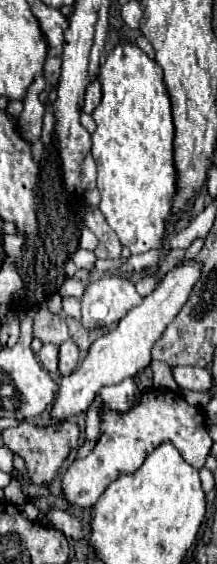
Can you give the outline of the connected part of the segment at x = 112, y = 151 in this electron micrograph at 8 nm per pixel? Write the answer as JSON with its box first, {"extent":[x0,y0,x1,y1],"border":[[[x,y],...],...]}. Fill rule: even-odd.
{"extent":[91,42,175,254],"border":[[[125,42],[107,54],[99,70],[99,82],[103,98],[91,114],[97,124],[91,134],[91,154],[99,174],[99,210],[121,244],[133,254],[143,254],[159,246],[175,194],[173,118],[163,68],[139,46]]]}

